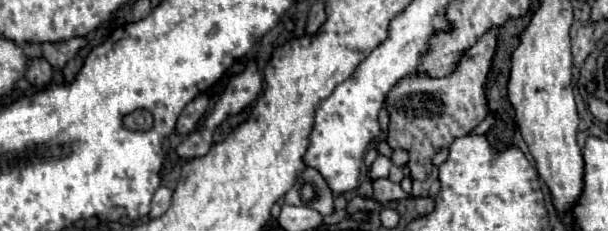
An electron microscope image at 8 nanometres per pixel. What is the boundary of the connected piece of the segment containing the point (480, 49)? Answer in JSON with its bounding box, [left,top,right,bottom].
[385,30,497,180]

